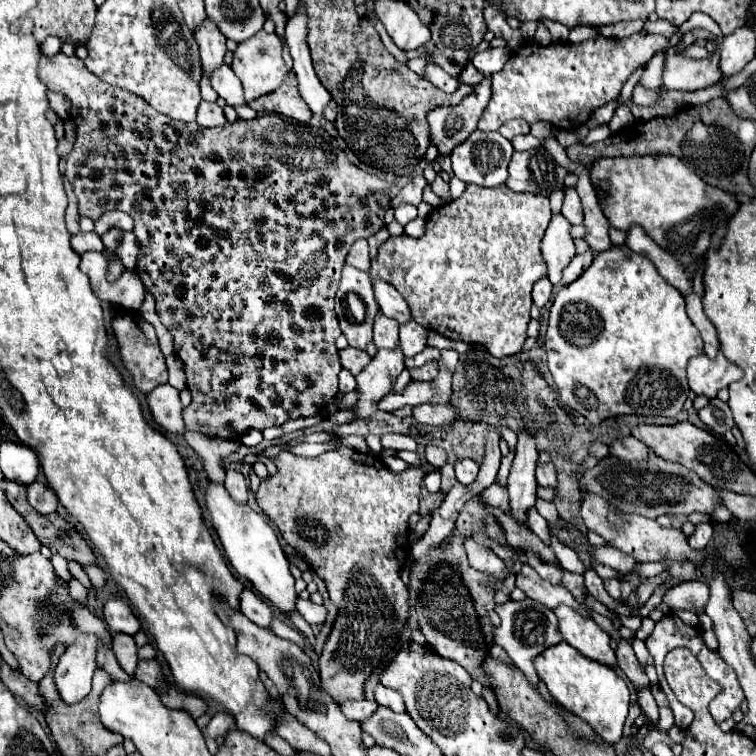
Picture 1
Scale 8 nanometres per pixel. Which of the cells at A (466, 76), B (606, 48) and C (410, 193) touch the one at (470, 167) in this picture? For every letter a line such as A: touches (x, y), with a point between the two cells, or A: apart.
A: apart
B: touches (487, 131)
C: apart

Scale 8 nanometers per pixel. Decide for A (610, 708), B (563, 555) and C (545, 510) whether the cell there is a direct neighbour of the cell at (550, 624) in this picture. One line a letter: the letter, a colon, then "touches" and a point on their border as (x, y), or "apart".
A: touches (540, 654)
B: apart
C: apart

